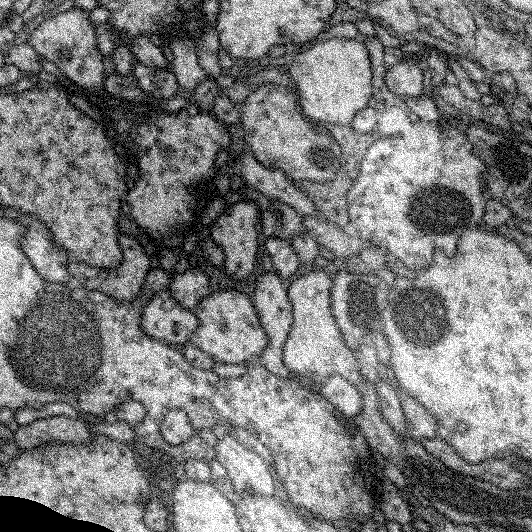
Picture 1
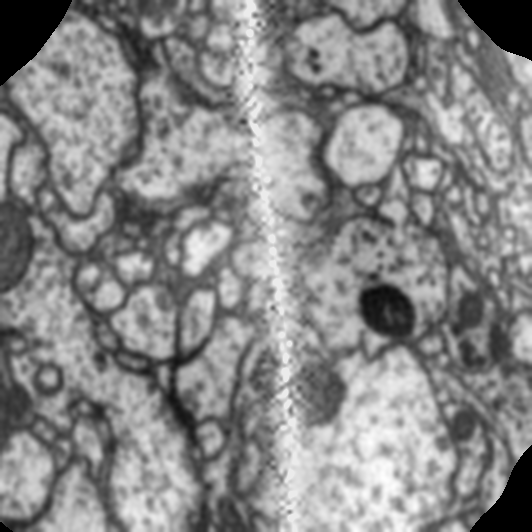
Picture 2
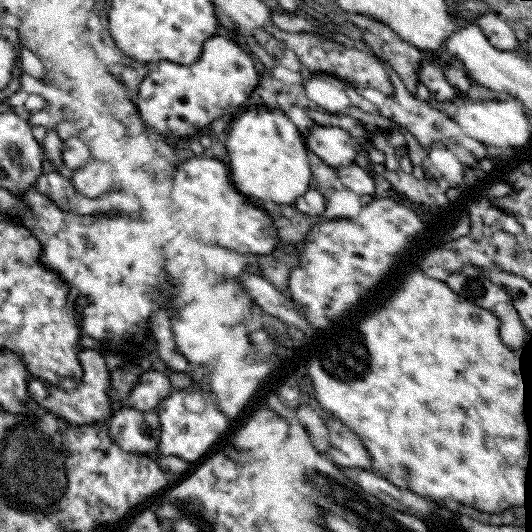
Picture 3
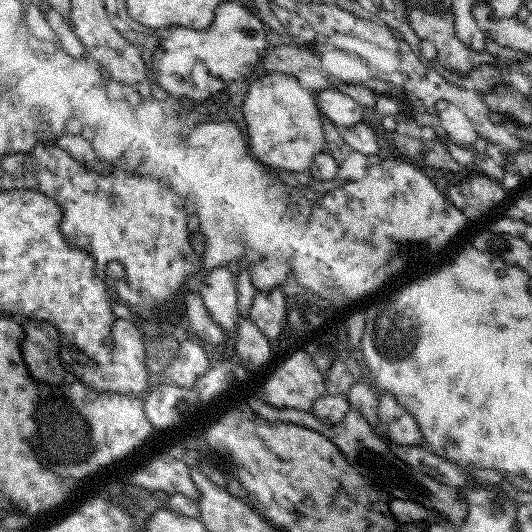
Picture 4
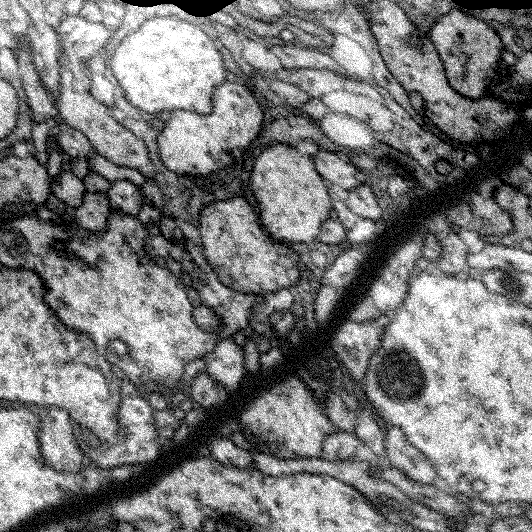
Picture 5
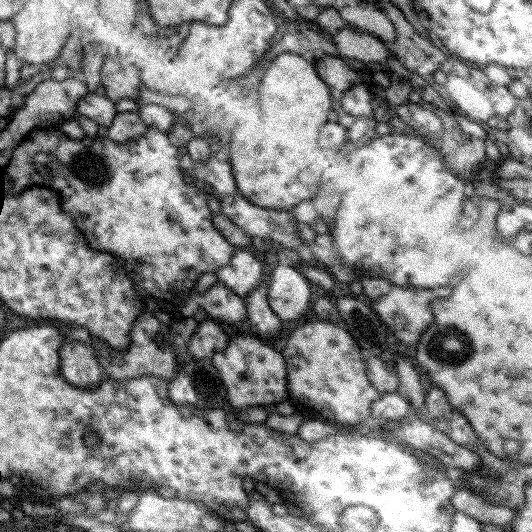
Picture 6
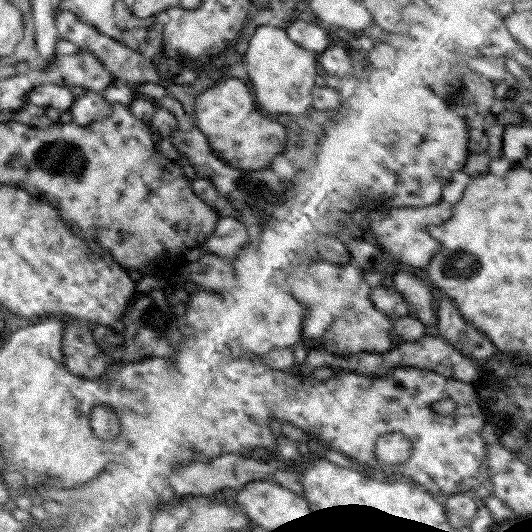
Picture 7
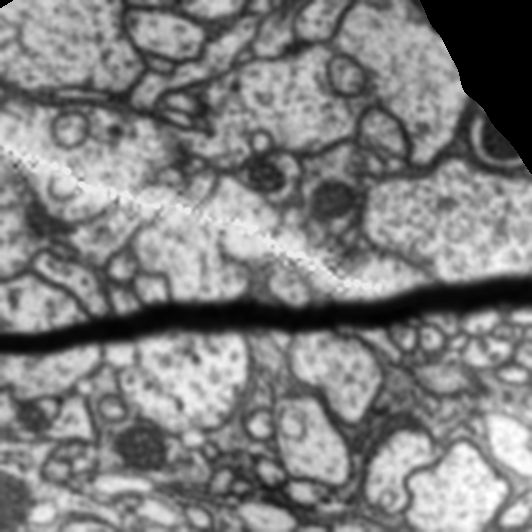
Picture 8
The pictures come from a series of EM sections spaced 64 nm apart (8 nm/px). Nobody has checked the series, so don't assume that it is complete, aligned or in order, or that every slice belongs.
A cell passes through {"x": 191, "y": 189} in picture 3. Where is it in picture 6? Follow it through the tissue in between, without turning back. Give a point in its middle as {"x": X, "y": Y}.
{"x": 265, "y": 167}

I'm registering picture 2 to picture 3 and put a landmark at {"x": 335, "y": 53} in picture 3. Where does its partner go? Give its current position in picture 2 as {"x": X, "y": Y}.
{"x": 483, "y": 105}

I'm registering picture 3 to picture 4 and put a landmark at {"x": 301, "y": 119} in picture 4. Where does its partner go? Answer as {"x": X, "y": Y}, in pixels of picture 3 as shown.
{"x": 289, "y": 150}

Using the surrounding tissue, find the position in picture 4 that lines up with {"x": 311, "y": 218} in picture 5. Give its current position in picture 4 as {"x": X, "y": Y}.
{"x": 305, "y": 147}

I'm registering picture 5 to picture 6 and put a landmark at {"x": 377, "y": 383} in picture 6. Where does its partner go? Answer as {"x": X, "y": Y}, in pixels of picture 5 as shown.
{"x": 332, "y": 415}

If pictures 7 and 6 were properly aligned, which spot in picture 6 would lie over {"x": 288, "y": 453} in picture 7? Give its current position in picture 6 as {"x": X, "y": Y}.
{"x": 257, "y": 506}

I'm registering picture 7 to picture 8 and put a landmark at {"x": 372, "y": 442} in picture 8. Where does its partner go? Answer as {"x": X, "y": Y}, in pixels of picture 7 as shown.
{"x": 225, "y": 51}

